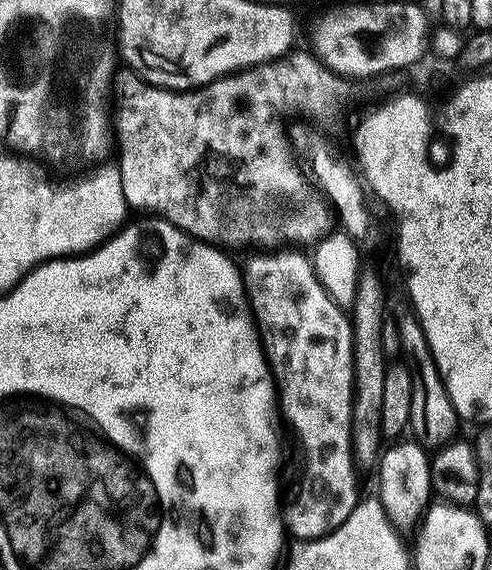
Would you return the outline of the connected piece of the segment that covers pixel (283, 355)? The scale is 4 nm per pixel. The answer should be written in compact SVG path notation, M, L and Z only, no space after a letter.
M277 251L274 255L257 255L253 259L253 271L244 272L244 282L248 284L247 302L255 327L261 338L261 345L265 349L265 358L275 384L275 399L279 404L279 415L289 422L297 443L301 446L301 455L305 458L305 476L297 483L297 492L293 500L283 507L283 527L294 536L294 540L313 540L323 538L324 535L343 525L347 517L355 509L359 494L357 494L357 467L355 462L355 358L353 354L353 324L350 316L343 312L342 304L335 302L325 291L325 286L319 281L317 270L313 268L313 260L301 251Z

